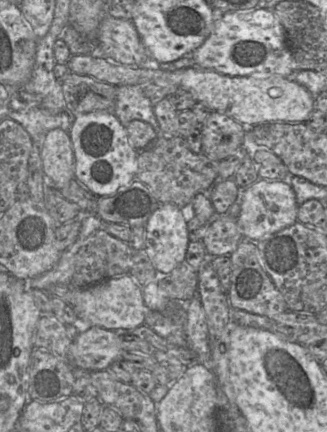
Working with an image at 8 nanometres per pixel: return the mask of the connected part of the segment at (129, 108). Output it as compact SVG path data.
M141 85L117 86L116 103L112 112L125 127L133 120L141 120L159 132L154 104L145 96Z

